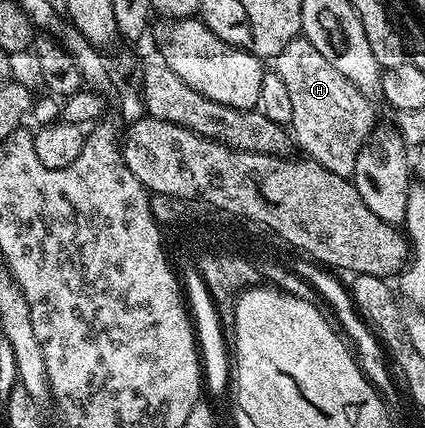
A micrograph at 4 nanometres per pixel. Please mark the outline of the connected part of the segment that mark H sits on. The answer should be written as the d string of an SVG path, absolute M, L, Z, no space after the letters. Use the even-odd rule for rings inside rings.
M301 35L273 58L272 69L284 79L292 98L290 125L297 148L302 148L309 160L332 171L332 175L353 178L356 155L360 155L376 125L371 98L344 79L344 75Z

